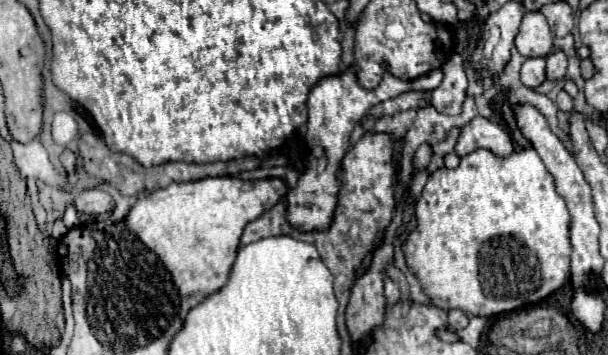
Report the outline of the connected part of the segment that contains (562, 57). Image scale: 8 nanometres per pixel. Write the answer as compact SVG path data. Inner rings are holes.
M554 50L546 56L546 78L562 80L566 74L566 54L562 50Z

